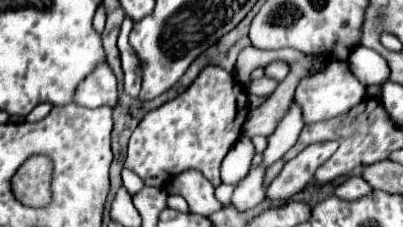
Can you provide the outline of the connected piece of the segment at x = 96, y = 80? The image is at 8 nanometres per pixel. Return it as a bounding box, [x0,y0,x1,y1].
[75,64,119,108]

